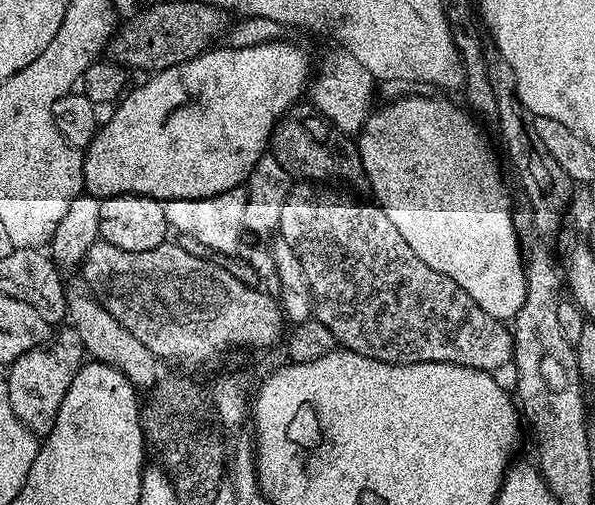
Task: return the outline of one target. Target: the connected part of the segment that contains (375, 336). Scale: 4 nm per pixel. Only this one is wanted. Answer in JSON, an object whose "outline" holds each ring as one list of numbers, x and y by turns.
{"outline":[[299,181,292,186,285,206,281,208,278,234,282,242,287,243,289,249,293,249,293,253,297,253,297,261,301,261,301,269,305,269,305,277,309,281,309,289,313,297,314,318,319,319,320,323,329,329,340,348,356,351,365,357,373,357,377,361,386,363,452,363,492,373,498,372,498,367,503,367,506,363,508,366,512,362,515,354,515,337,512,328,502,319,489,317,489,313,485,313,485,309,481,309,481,305,477,305,477,301,473,301,473,297,469,297,469,293,465,293,465,289,461,289,457,281,445,277,445,273,437,273,437,269,429,269,429,265,425,265,425,261,421,261,421,257,417,257,417,253,409,249,405,237,397,233,393,221,385,217,385,213,379,206,371,201,354,203,351,199,342,199,341,196,334,195,331,191,322,191,319,187,322,186,311,181]]}

